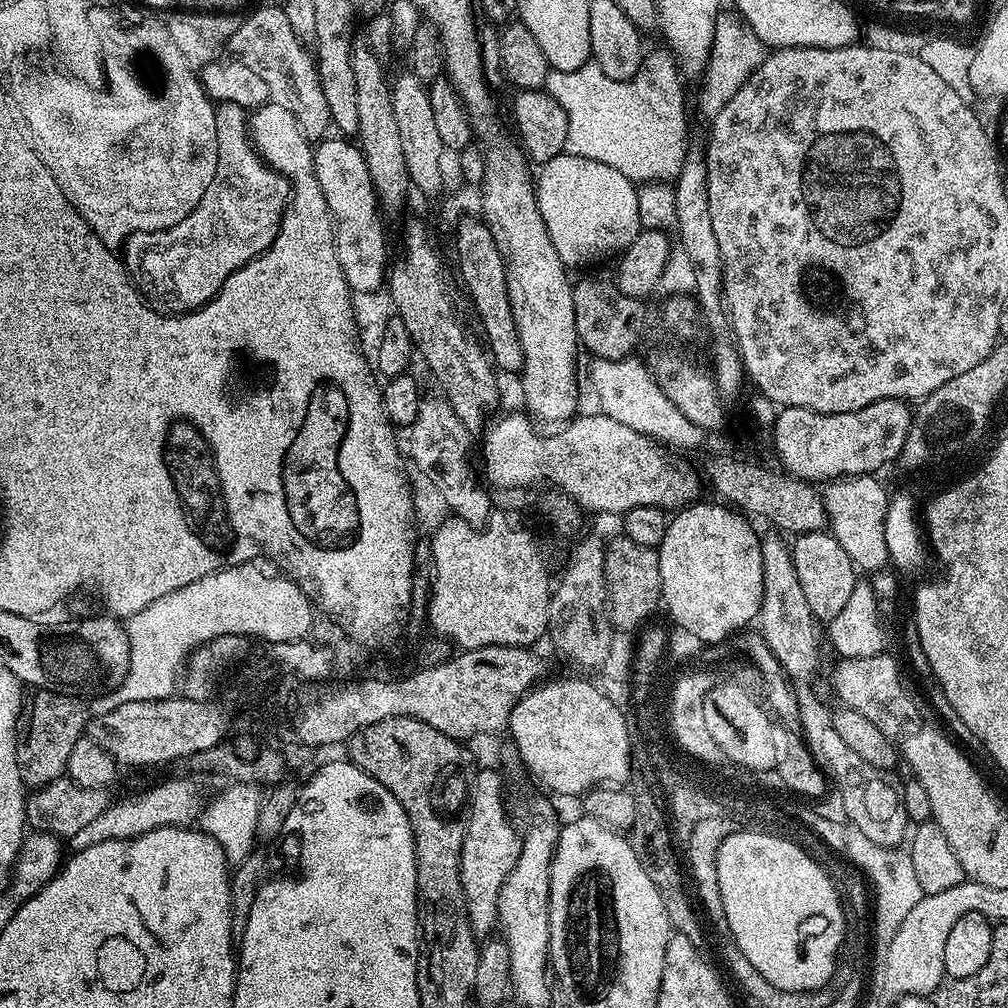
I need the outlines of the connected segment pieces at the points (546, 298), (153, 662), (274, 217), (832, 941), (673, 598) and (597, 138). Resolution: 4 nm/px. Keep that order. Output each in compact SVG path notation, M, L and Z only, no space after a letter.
M496 140L484 148L484 157L482 219L490 234L494 234L494 242L506 266L510 310L524 351L524 367L518 376L524 391L523 407L537 421L567 422L577 415L576 403L580 400L580 392L576 389L578 341L574 326L573 281L568 280L569 273L562 258L558 258L558 250L554 250L554 242L550 242L546 222L538 210L534 176L528 173L530 164L523 151L515 143Z
M255 563L235 564L229 568L218 568L216 571L206 574L202 578L198 578L198 582L190 582L190 586L182 586L178 590L174 590L170 594L162 594L162 598L158 598L158 602L150 602L150 606L146 606L146 610L142 610L138 614L127 617L126 627L133 640L134 656L141 658L143 665L148 670L156 668L156 676L149 675L142 689L142 696L145 700L156 700L156 692L160 692L160 688L168 688L168 684L178 684L179 672L185 667L186 661L199 646L208 644L212 640L218 639L220 636L237 636L239 638L247 638L246 636L265 636L269 645L274 644L291 644L293 640L303 640L309 635L308 631L312 628L312 612L314 613L314 605L308 599L308 595L299 588L294 581L285 578L283 575L267 576L260 568L255 568Z
M226 101L217 103L216 129L218 130L218 170L198 206L182 222L157 232L135 232L122 245L124 267L133 284L147 303L168 314L194 312L208 303L222 290L222 286L239 268L245 268L278 238L284 214L288 210L292 185L282 172L275 172L264 163L256 151L250 135L250 116L242 105Z
M743 830L730 834L722 842L722 846L718 850L718 886L722 894L722 906L724 911L722 919L729 923L729 928L732 931L731 937L735 940L738 947L741 948L742 954L750 960L751 965L762 974L766 981L771 985L776 986L779 990L784 991L804 991L815 992L823 989L829 981L835 977L838 961L838 953L840 951L840 943L843 940L844 934L844 908L841 904L840 896L836 892L836 888L832 883L832 877L826 871L823 872L798 845L796 840L792 838L785 838L777 834L773 834L768 830Z
M720 502L704 503L689 504L679 509L668 521L666 538L662 538L658 549L662 570L660 595L663 607L668 607L678 627L685 628L694 639L705 640L716 646L733 633L747 629L751 625L748 623L751 620L753 623L759 617L762 602L761 539L756 536L752 529L753 521L747 515Z
M666 50L649 51L635 80L606 78L606 74L602 74L595 62L584 64L573 72L549 71L546 90L554 98L554 102L562 106L568 119L564 151L578 158L594 158L594 162L602 162L613 170L618 170L618 174L626 174L626 178L637 185L675 181L690 151L683 82L685 83L675 59Z

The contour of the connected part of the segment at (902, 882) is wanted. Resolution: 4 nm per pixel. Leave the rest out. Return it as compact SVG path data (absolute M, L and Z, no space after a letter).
M858 831L848 832L848 839L842 845L842 851L849 856L847 859L866 877L867 883L876 887L876 900L874 896L874 921L875 935L890 938L902 926L902 918L910 914L924 897L922 886L918 886L918 878L914 875L914 862L906 850L899 853L883 852L876 845L869 844L868 839Z

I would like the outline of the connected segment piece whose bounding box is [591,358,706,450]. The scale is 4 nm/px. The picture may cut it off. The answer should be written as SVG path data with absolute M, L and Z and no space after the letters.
M593 359L592 388L596 391L596 400L600 403L599 411L603 415L614 418L614 422L622 422L622 426L630 426L630 430L638 430L638 434L649 436L669 449L696 448L706 436L705 429L694 426L657 384L655 375L640 360Z

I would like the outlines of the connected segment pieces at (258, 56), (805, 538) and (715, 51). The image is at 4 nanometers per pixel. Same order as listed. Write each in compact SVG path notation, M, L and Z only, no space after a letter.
M283 7L260 8L247 17L241 19L240 28L231 38L230 48L237 52L238 60L249 67L254 74L258 74L263 82L266 82L268 99L273 104L282 106L294 114L297 124L304 131L304 136L309 142L319 142L329 135L328 128L333 127L330 106L326 106L326 94L322 94L320 76L316 72L316 61L313 53L306 49L305 41L302 41L294 34L294 26L290 26Z
M828 530L799 533L790 547L794 570L798 570L798 582L802 586L802 594L806 594L806 603L813 617L823 622L833 620L842 611L858 583L858 569L852 563L850 554L842 550L842 542L838 542L838 538L834 538Z
M721 8L715 18L715 42L704 71L712 76L712 84L703 80L700 84L700 108L706 114L705 117L716 116L734 98L734 94L745 84L749 74L761 64L765 55L766 46L750 30L748 24L744 23L740 12L733 8Z

